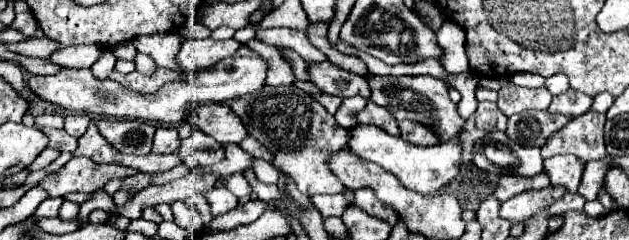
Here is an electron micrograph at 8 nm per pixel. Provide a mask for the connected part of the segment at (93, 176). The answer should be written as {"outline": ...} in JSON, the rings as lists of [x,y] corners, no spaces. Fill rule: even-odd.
{"outline":[[[76,155],[62,167],[62,171],[54,179],[44,179],[38,185],[44,187],[50,197],[64,197],[66,193],[74,191],[94,193],[114,177],[130,177],[136,173],[140,171],[122,165],[98,165],[92,159]]]}

